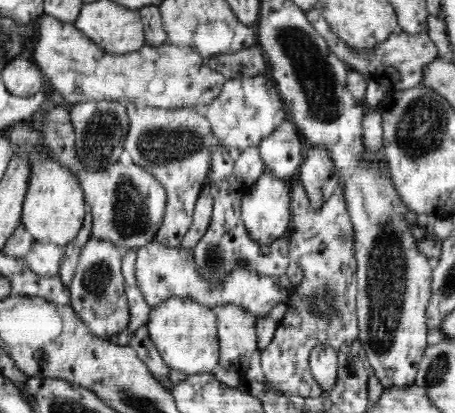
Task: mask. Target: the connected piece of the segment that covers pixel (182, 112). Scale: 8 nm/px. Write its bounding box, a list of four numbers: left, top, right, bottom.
[124,102,220,248]

